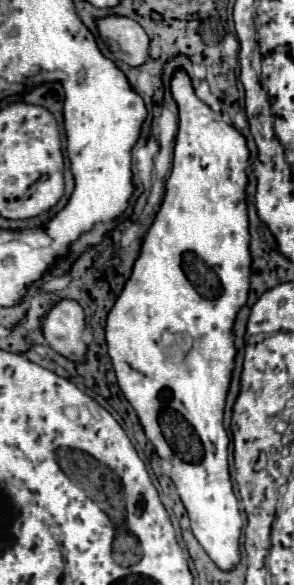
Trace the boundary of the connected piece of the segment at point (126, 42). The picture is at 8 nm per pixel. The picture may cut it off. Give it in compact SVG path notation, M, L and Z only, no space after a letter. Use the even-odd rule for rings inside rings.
M105 16L105 18L97 18L95 24L97 24L97 30L99 30L101 40L109 46L111 54L117 60L121 60L123 64L129 64L129 66L141 66L147 60L149 38L147 38L145 30L135 20L125 18L125 16Z

